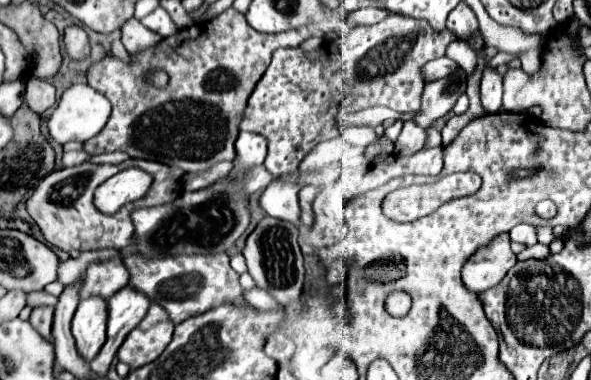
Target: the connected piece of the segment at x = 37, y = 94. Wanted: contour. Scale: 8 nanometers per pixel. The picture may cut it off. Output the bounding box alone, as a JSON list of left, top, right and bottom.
[24,77,54,113]

